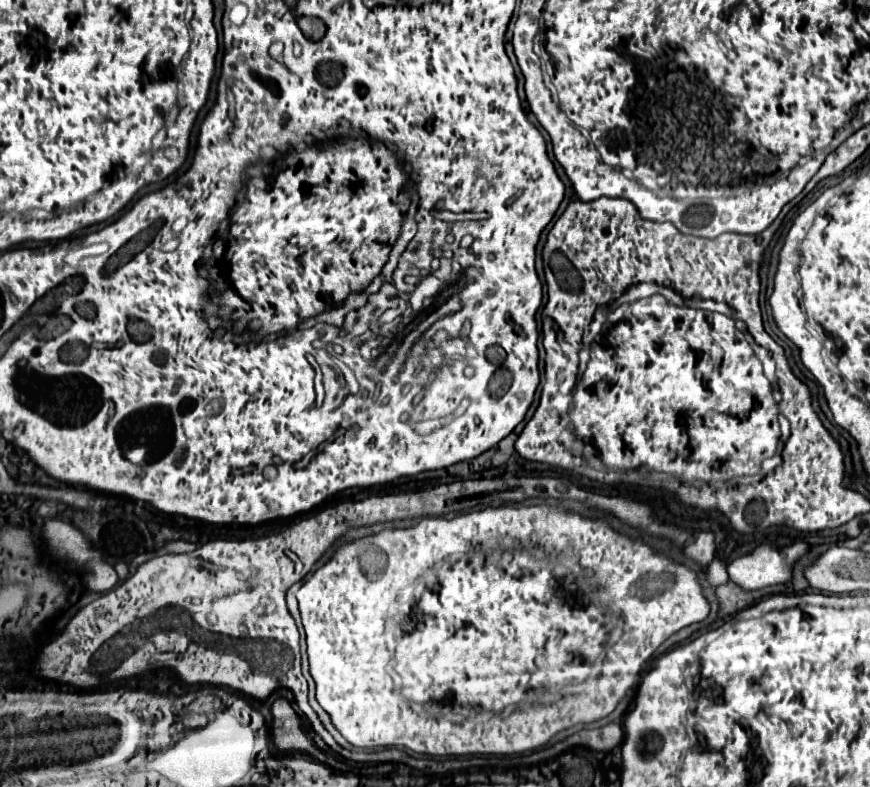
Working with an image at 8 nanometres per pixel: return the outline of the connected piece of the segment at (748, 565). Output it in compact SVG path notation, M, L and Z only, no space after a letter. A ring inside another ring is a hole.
M794 542L778 550L772 544L760 544L752 552L727 565L730 578L744 590L758 590L772 584L784 584L792 576L792 564L808 550L808 544Z

